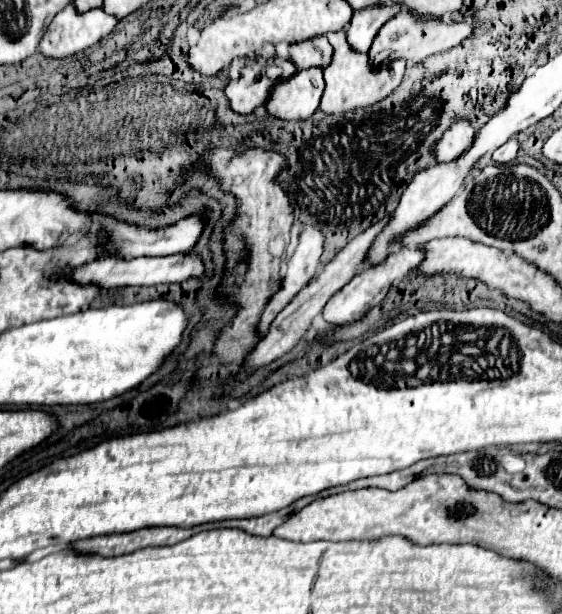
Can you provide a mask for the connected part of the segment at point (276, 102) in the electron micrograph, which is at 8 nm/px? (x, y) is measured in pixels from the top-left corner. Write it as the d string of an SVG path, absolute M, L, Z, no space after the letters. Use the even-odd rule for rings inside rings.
M306 69L296 71L290 79L282 79L274 91L270 91L270 99L266 101L266 111L278 119L308 119L320 105L320 97L324 91L322 69Z

